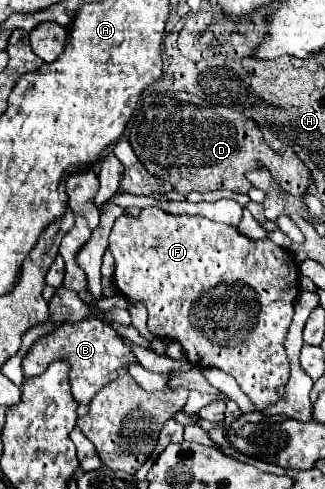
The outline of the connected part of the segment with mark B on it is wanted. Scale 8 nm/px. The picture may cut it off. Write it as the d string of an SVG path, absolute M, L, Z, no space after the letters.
M84 319L78 323L62 323L52 333L40 337L22 361L24 377L32 377L36 373L44 373L52 361L66 361L70 365L70 387L76 403L88 405L98 389L106 383L120 377L120 373L128 371L130 365L130 349L122 343L120 335L100 319Z

